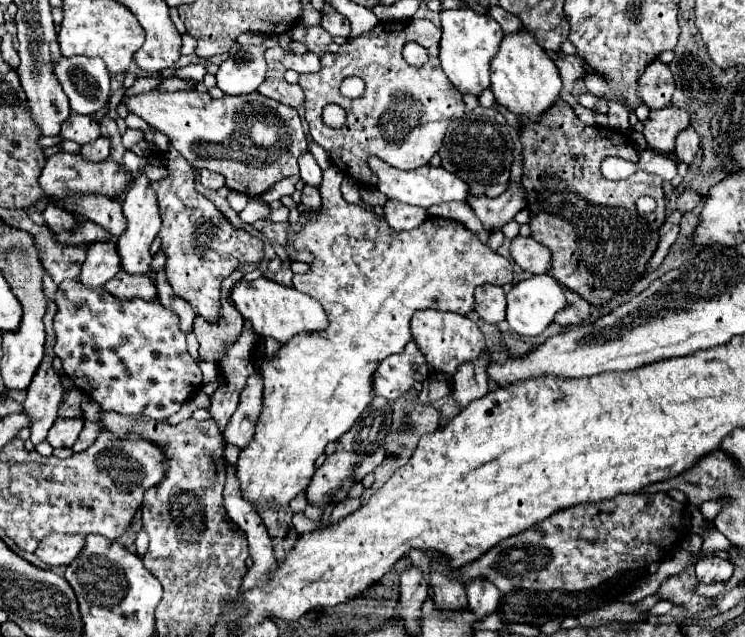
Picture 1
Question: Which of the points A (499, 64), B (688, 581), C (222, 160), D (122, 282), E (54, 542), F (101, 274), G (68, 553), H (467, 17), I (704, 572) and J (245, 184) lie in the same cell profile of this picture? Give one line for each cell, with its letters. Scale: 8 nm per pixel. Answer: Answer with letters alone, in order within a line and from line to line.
A
B
C J
D
E G
F
H
I

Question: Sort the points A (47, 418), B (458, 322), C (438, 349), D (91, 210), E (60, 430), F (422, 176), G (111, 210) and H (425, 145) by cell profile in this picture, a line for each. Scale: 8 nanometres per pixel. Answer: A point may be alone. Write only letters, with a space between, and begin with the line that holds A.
A
B C
D G
E
F
H

